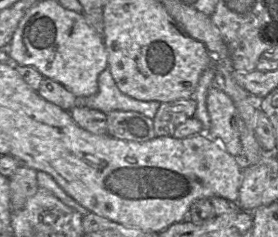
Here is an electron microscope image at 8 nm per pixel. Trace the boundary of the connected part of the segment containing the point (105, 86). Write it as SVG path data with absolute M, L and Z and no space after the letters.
M108 67L98 76L97 93L89 97L78 98L79 106L96 109L106 114L114 110L137 111L151 120L156 115L160 104L158 101L142 101L122 93Z

